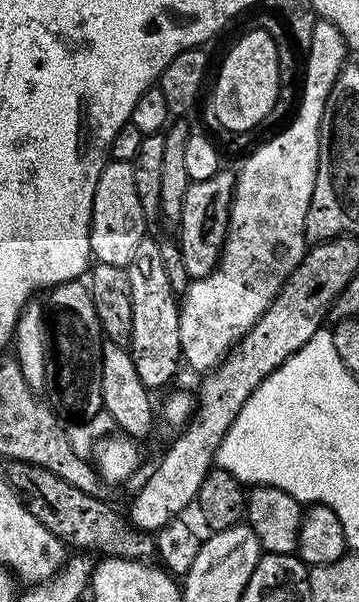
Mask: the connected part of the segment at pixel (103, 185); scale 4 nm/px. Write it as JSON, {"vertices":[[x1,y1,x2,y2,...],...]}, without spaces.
{"vertices":[[109,161,98,176,98,188,94,188,90,228,92,258,96,262,126,268,130,264,130,256,134,253,134,248,138,248,138,240,146,237,144,225,146,219,142,212,142,204,138,200,138,188,134,188,132,163]]}

